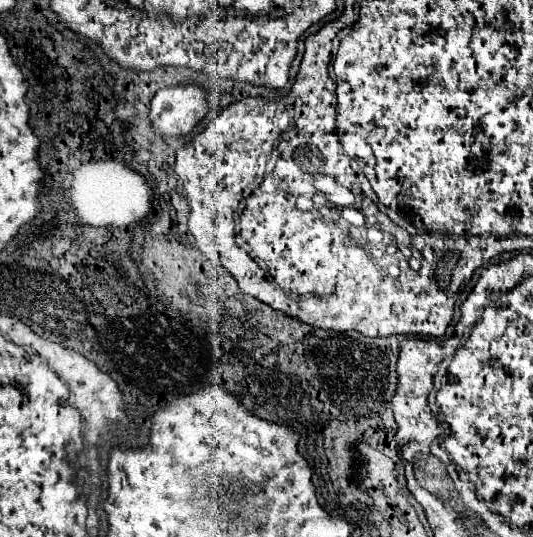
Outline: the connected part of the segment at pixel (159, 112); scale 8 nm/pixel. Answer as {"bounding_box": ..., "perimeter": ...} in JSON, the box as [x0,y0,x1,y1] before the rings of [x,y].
{"bounding_box":[151,84,209,136],"perimeter":[[[197,84],[159,90],[151,100],[151,124],[163,136],[185,136],[209,112],[209,92]]]}

